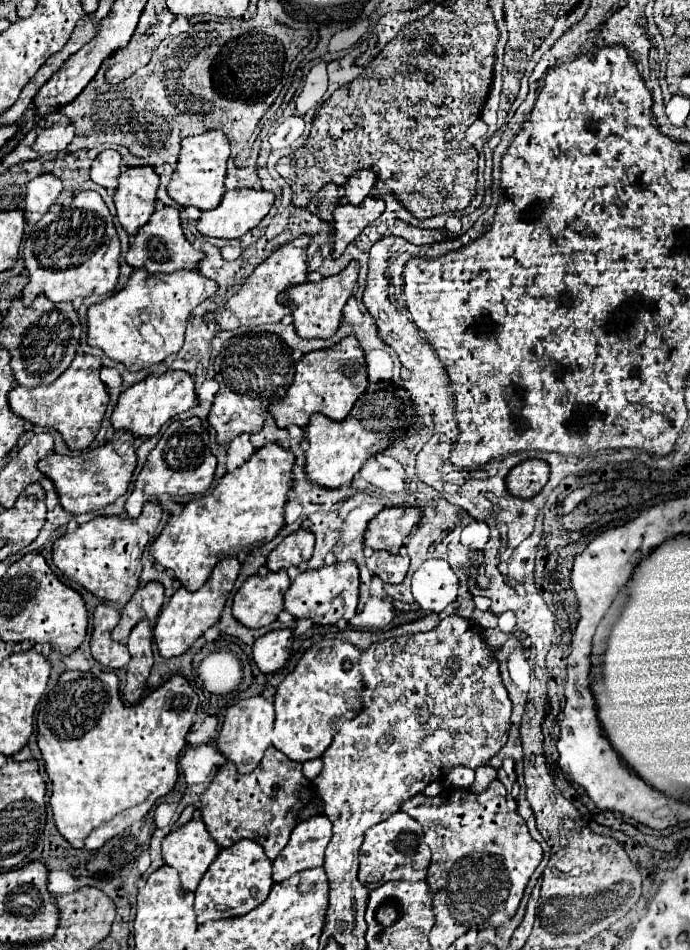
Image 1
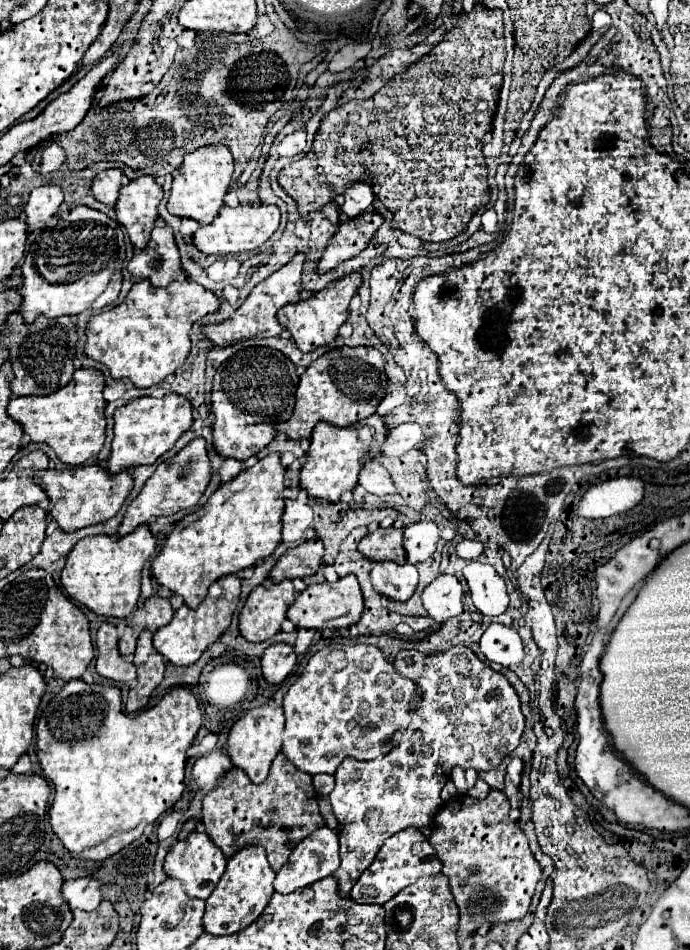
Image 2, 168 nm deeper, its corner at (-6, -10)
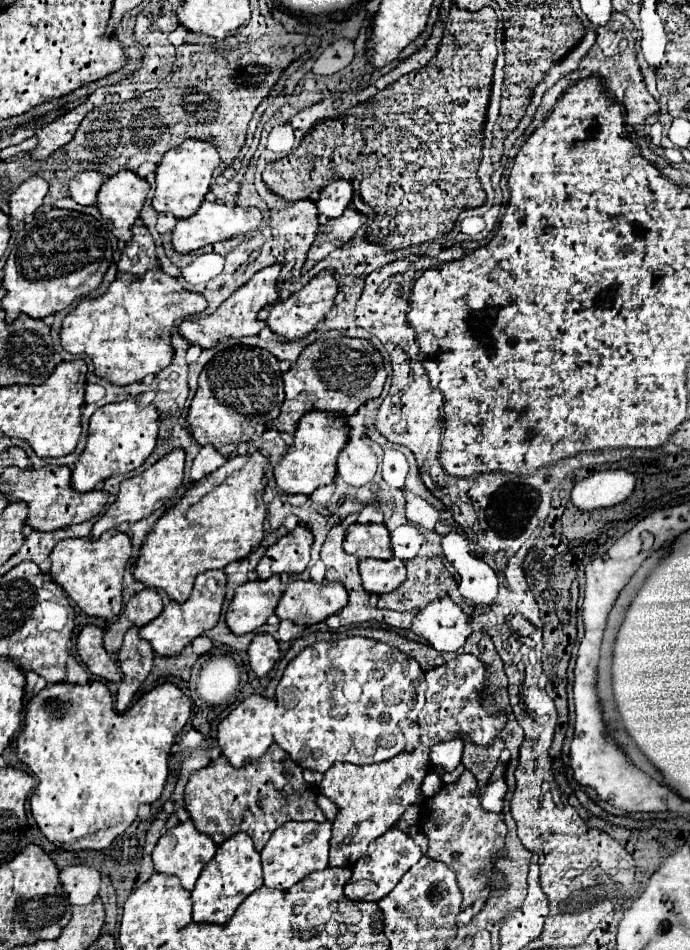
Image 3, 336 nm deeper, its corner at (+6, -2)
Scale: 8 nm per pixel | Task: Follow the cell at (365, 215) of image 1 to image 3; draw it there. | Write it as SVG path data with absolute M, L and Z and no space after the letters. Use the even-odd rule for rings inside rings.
M348 208L340 218L326 220L320 228L318 234L308 250L308 258L304 262L304 270L310 270L314 264L318 264L322 258L326 258L332 250L344 246L346 242L352 240L356 230L366 222L368 218L360 214L354 208Z

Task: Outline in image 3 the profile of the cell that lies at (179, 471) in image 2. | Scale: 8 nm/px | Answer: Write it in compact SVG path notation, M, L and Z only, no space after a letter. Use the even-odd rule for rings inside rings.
M176 448L172 450L170 454L166 454L162 460L158 460L156 464L152 464L148 470L144 470L142 474L138 476L132 476L128 480L124 480L120 484L120 494L116 498L116 502L100 516L100 520L94 524L92 528L92 536L94 540L110 530L110 528L118 528L120 524L130 524L130 522L136 522L136 520L142 520L146 518L148 514L152 514L154 510L166 506L174 496L176 492L180 490L182 486L182 480L184 480L184 450L182 448Z

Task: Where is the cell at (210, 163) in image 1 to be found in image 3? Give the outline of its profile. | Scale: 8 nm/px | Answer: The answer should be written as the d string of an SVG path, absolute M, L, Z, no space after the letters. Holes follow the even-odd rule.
M184 140L180 146L168 150L156 170L156 192L152 206L156 212L174 214L176 218L190 218L200 204L204 202L206 192L210 190L212 174L220 164L220 154L210 142Z

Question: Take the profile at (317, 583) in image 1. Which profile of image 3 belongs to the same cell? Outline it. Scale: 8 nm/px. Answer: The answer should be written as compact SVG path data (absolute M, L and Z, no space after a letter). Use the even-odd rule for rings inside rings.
M294 580L282 594L276 616L280 620L292 620L294 624L318 624L348 602L348 592L342 584L324 582L314 584L312 580Z

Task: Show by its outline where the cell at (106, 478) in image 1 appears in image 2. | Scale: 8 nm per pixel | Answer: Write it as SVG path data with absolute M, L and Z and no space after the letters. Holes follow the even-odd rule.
M82 466L70 470L44 470L42 472L42 490L48 494L50 506L48 512L52 520L58 522L58 528L64 532L74 532L84 526L100 524L112 518L132 490L132 476L128 470L120 474L108 474L102 466Z

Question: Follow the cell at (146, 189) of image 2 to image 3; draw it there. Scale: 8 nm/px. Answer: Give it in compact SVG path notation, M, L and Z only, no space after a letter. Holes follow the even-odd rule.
M122 170L102 184L98 192L98 210L112 222L118 240L130 240L130 228L140 216L148 190L148 182L130 170Z

